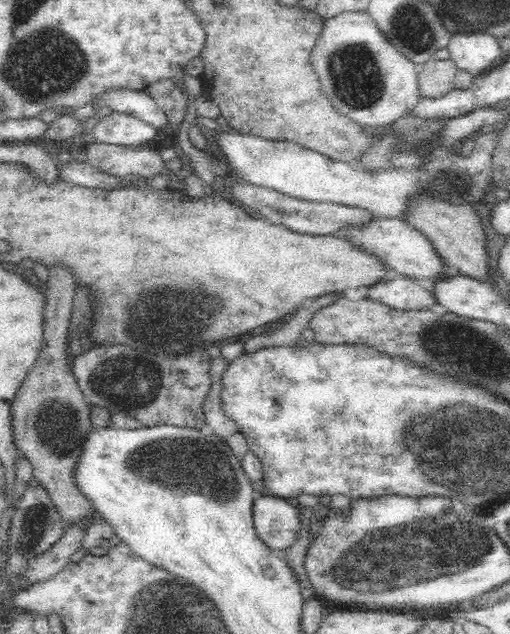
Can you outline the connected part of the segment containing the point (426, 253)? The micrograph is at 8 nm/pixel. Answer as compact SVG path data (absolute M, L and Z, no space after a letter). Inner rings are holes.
M386 217L376 218L369 227L364 227L359 231L350 231L348 237L370 252L377 254L389 268L393 268L398 274L408 274L410 279L426 285L432 293L435 293L440 281L456 277L453 276L451 268L447 268L432 240L406 221Z

